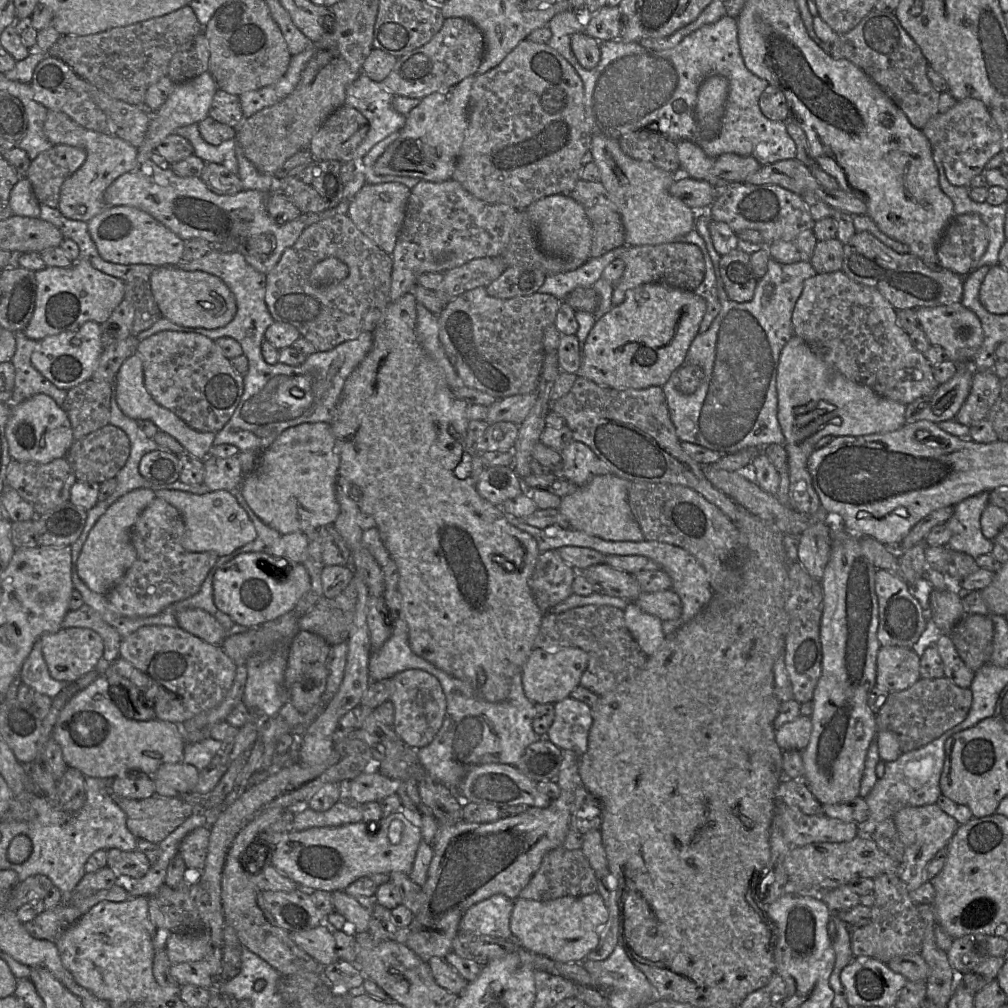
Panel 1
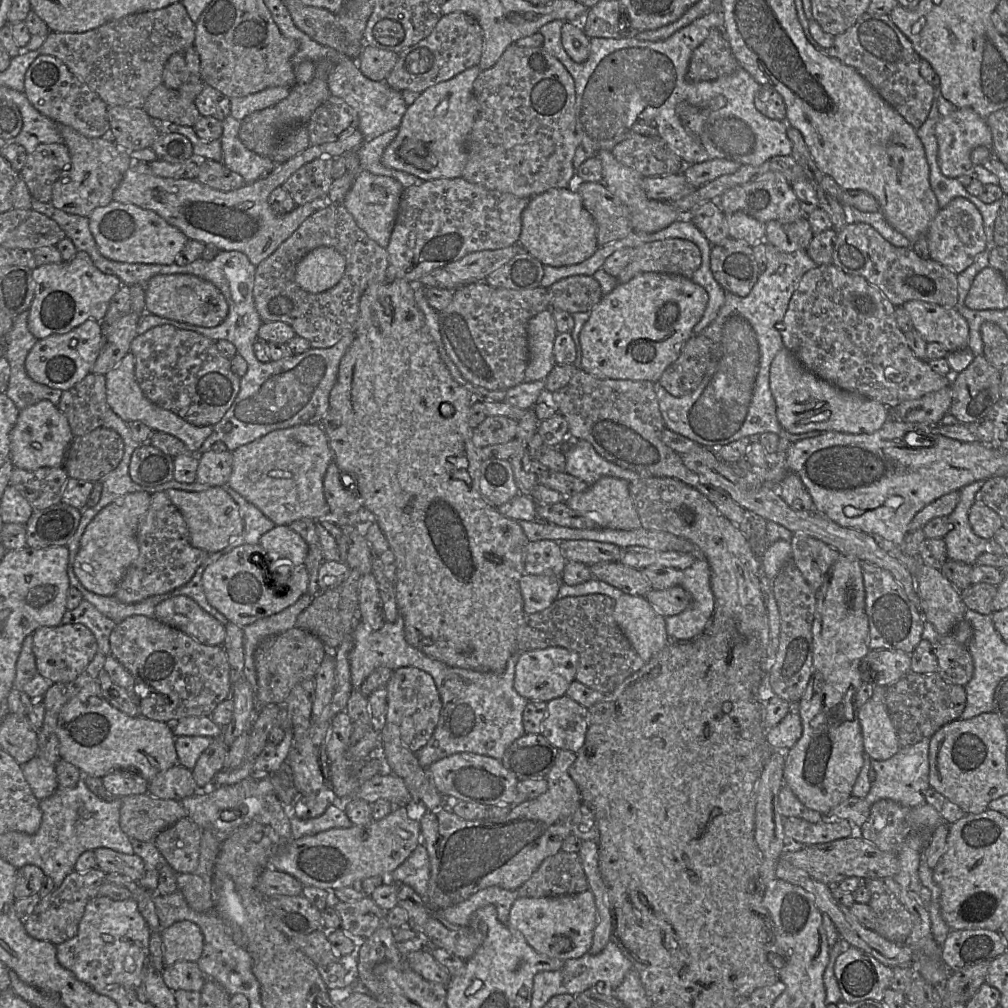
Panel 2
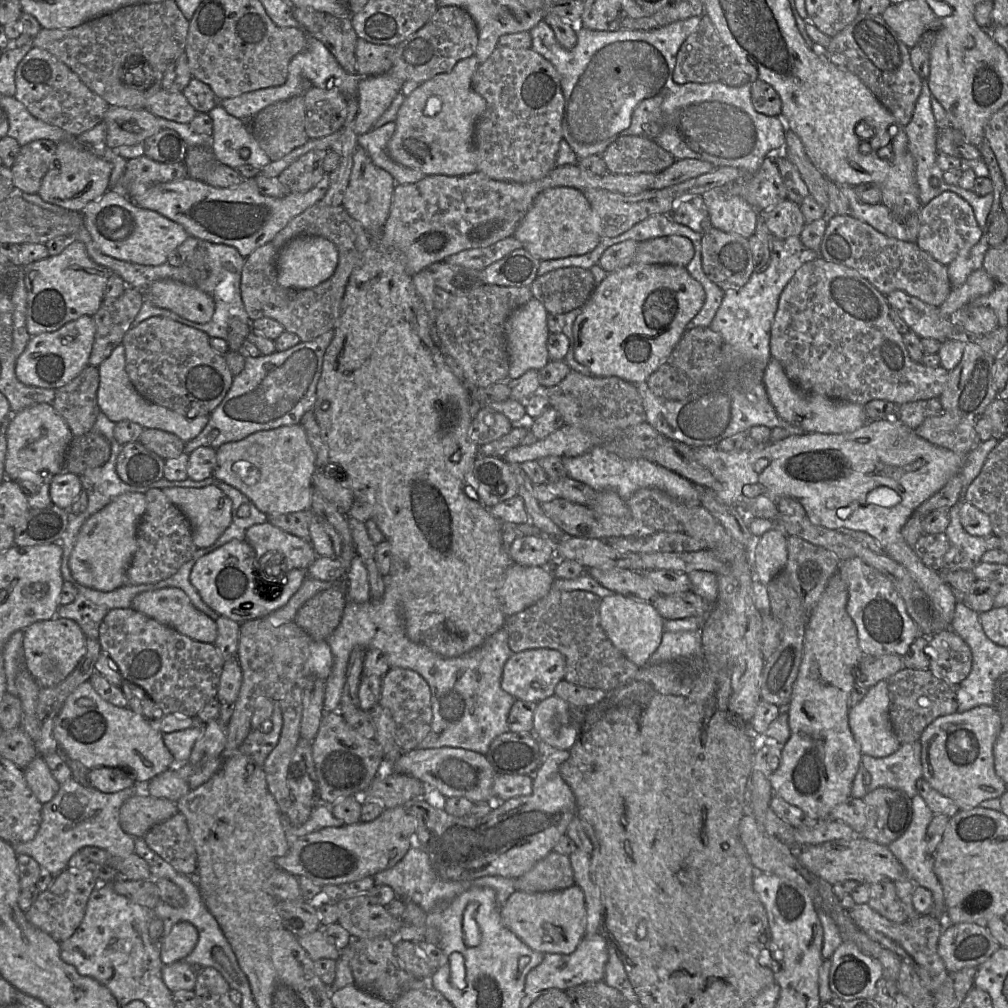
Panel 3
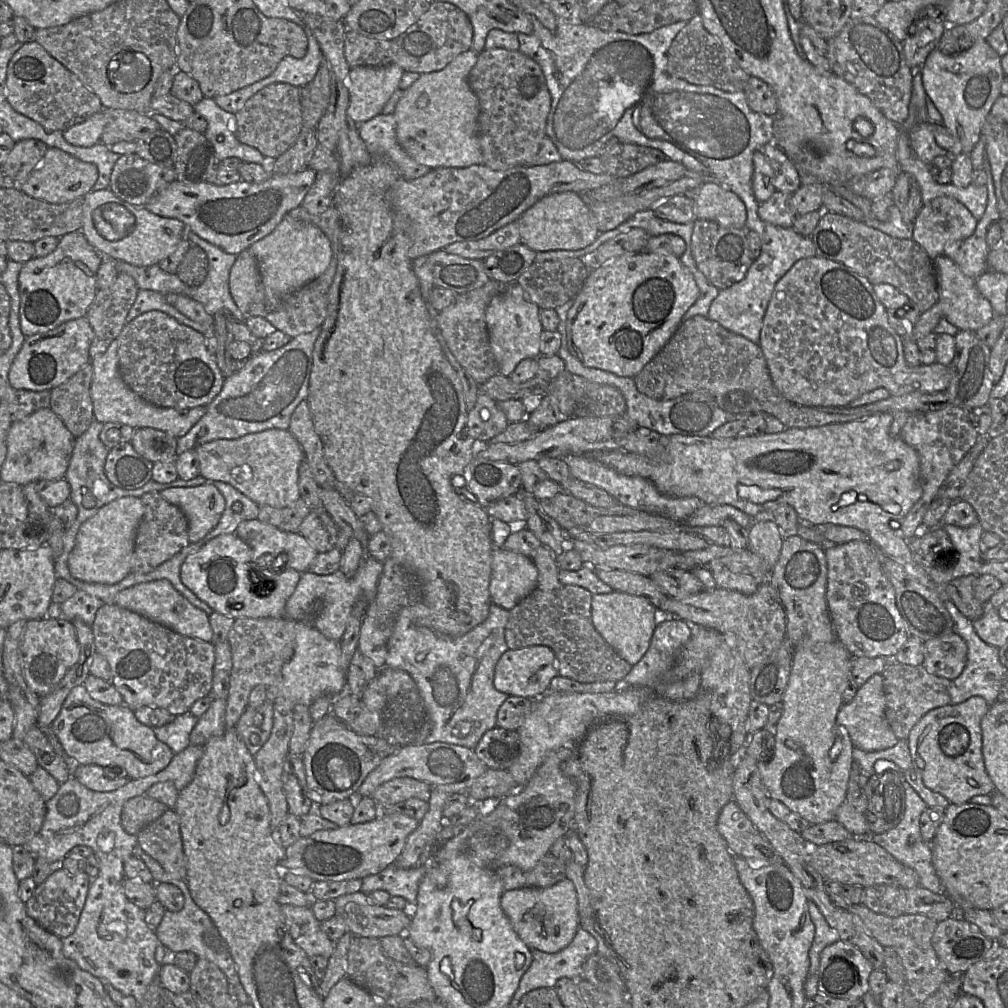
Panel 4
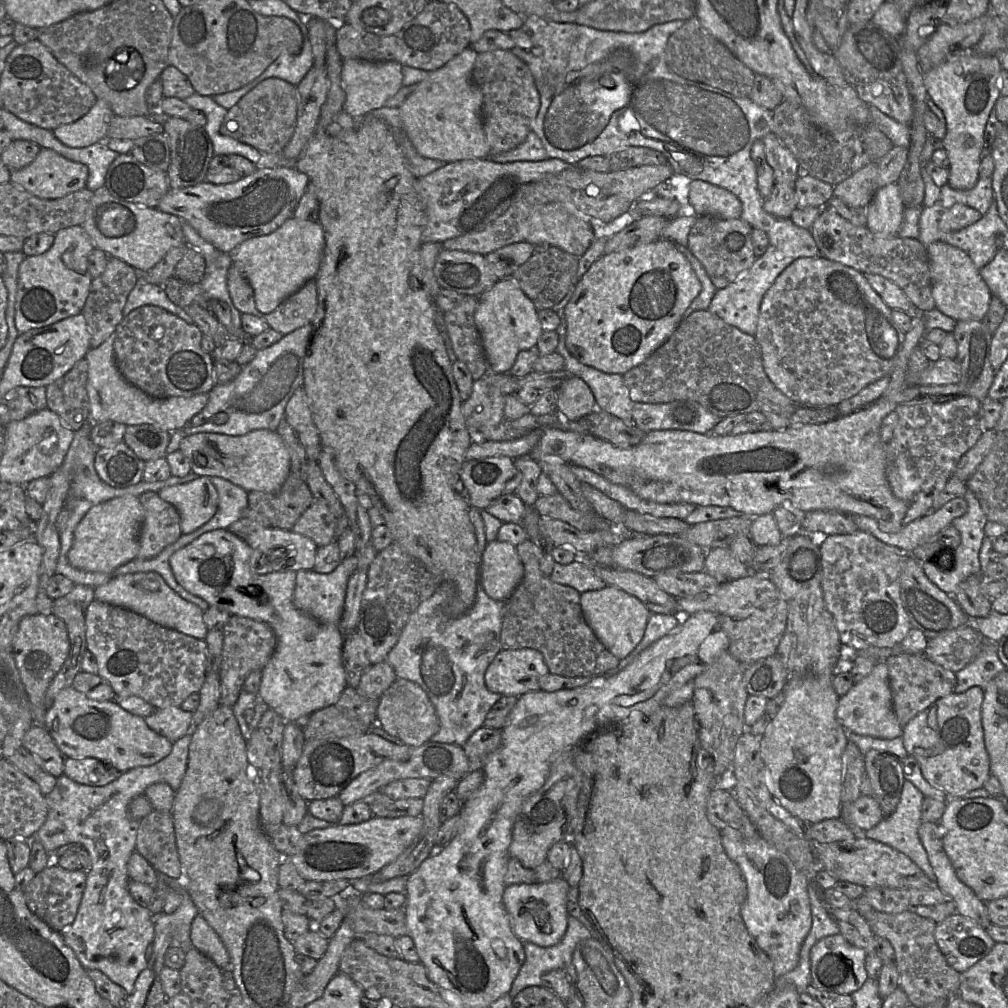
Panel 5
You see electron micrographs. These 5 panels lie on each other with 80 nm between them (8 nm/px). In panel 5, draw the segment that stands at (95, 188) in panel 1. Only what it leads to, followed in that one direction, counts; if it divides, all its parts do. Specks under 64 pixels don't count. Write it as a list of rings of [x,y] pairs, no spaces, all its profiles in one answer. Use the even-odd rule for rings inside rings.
[[[41,148],[29,165],[18,170],[10,170],[10,182],[39,198],[56,199],[85,188],[88,174],[86,165],[71,161],[54,150]]]

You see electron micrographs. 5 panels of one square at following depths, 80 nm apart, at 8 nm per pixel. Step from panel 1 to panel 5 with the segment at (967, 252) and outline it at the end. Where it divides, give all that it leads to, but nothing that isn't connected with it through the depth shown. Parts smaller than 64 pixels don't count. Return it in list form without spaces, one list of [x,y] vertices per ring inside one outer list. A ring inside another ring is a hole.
[[[960,203],[950,207],[941,205],[924,207],[919,220],[918,240],[928,246],[941,241],[940,237],[943,234],[962,230],[982,217],[977,210]]]

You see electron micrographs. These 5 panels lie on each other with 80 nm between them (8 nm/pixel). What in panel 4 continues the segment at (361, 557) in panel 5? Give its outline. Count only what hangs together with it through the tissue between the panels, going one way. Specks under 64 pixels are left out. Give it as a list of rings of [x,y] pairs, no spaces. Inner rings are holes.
[[[366,554],[352,577],[347,577],[341,569],[330,575],[300,573],[299,582],[286,602],[284,618],[295,620],[296,623],[310,624],[325,637],[339,641],[355,604],[360,599],[365,599],[367,603],[375,597],[382,570],[383,563]],[[317,599],[323,601],[323,608],[318,614],[312,614],[312,606]]]

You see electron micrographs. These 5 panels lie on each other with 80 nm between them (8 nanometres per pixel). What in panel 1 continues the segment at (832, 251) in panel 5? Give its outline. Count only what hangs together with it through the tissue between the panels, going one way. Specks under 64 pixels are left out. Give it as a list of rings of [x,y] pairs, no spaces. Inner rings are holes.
[[[857,231],[843,245],[842,272],[860,284],[877,289],[895,309],[950,305],[962,299],[962,276],[942,267],[934,270],[911,252],[895,252],[867,231]]]

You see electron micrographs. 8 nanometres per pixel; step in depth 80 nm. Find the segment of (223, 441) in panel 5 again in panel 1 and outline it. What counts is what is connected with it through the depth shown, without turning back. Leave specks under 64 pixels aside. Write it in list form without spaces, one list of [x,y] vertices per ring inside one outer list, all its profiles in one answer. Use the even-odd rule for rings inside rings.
[[[301,423],[284,430],[268,447],[260,451],[255,469],[243,477],[238,491],[252,511],[281,535],[317,530],[324,525],[333,525],[339,514],[340,507],[335,497],[339,464],[340,457],[330,424]]]

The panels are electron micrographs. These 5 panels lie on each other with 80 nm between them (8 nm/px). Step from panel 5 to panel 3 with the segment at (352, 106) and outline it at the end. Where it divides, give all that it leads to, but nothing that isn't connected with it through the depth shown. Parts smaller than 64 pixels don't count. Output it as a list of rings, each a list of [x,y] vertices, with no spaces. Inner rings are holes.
[[[389,73],[361,78],[356,98],[358,112],[354,120],[354,132],[357,135],[373,129],[374,123],[400,92],[403,83]]]

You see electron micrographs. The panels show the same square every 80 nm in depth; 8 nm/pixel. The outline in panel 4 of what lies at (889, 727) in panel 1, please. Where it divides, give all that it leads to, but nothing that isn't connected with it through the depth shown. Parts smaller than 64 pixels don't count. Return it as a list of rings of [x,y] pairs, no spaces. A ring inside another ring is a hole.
[[[891,659],[882,676],[886,698],[886,718],[899,740],[907,740],[912,728],[927,712],[951,704],[952,681],[929,673],[924,665],[911,666]]]

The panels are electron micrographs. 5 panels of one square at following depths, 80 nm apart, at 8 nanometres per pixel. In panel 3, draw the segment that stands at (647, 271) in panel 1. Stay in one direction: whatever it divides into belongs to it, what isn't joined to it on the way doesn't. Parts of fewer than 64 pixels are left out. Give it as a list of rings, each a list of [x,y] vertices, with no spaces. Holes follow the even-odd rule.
[[[668,235],[638,242],[632,263],[674,264],[685,267],[694,255],[692,242],[680,235]]]

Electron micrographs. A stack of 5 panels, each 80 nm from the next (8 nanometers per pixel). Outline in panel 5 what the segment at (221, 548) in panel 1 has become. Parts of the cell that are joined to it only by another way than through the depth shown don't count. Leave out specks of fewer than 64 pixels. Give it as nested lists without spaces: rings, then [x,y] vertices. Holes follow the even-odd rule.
[[[206,476],[165,487],[157,493],[178,511],[182,534],[189,534],[206,524],[218,508],[217,491]]]

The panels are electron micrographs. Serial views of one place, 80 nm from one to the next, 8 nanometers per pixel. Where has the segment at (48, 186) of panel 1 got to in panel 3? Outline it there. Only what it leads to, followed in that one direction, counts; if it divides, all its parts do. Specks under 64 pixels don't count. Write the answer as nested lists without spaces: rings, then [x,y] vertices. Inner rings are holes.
[[[48,139],[35,140],[21,146],[10,168],[14,189],[37,194],[44,175],[54,161],[56,147],[57,143]]]

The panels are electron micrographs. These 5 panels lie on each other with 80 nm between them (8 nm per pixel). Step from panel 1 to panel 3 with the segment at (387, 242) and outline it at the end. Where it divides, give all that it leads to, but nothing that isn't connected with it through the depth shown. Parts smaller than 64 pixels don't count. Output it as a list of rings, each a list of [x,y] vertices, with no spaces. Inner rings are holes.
[[[357,146],[353,154],[353,167],[342,205],[349,215],[360,222],[374,239],[378,239],[388,219],[393,191],[396,185],[393,177],[376,166],[366,151]]]

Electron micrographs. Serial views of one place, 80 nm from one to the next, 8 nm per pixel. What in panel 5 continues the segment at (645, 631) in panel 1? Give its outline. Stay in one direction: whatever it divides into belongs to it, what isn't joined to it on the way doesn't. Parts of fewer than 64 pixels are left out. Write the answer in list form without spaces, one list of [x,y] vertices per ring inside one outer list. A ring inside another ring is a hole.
[[[610,585],[581,593],[580,605],[584,618],[596,637],[620,660],[629,656],[640,643],[651,614],[637,597]]]

